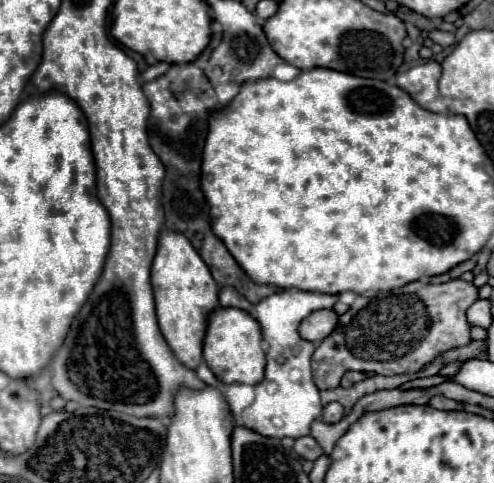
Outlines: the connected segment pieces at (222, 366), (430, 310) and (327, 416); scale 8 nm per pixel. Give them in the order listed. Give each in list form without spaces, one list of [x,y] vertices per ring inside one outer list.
[[[216,308],[210,314],[203,344],[203,357],[208,368],[222,384],[258,384],[264,374],[266,356],[262,352],[260,324],[244,310]]]
[[[460,278],[446,284],[410,282],[380,296],[356,296],[336,330],[320,342],[312,354],[314,384],[320,390],[336,388],[348,370],[382,376],[414,374],[434,362],[436,356],[470,344],[466,310],[478,300],[478,288]]]
[[[330,402],[330,404],[324,408],[322,420],[328,422],[328,424],[336,424],[336,422],[342,420],[342,416],[344,416],[344,408],[342,408],[342,404],[338,404],[338,402]]]

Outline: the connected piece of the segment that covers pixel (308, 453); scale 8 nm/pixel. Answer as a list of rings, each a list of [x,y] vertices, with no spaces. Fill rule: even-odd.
[[[302,436],[302,438],[298,438],[296,444],[294,444],[294,450],[296,450],[296,454],[302,456],[304,460],[312,460],[312,462],[324,454],[322,448],[318,446],[318,442],[316,442],[312,436]]]

